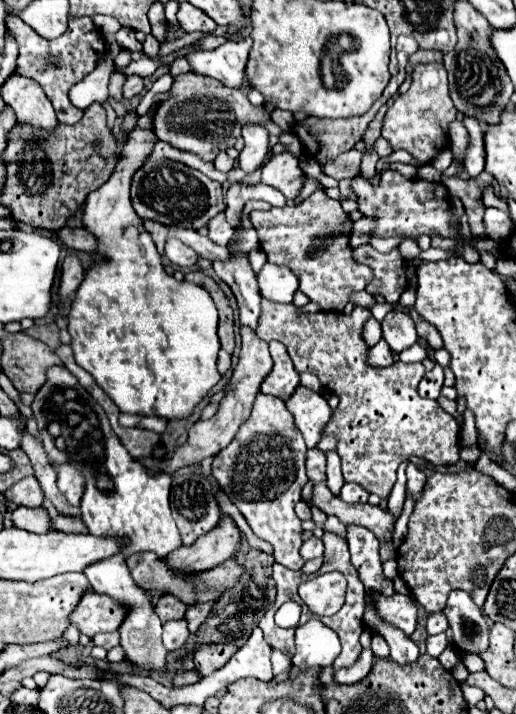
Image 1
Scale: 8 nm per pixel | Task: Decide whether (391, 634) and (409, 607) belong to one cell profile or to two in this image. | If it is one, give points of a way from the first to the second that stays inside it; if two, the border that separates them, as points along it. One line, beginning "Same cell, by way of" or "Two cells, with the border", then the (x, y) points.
Two cells, with the border (367, 600), (371, 601), (374, 605), (380, 618), (403, 630), (410, 637)

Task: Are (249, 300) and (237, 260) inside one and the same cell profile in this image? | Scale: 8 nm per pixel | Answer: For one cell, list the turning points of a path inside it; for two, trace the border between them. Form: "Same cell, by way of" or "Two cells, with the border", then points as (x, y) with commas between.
Same cell, by way of (248, 295)

